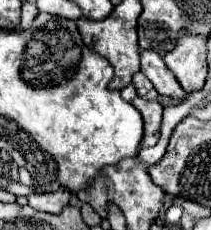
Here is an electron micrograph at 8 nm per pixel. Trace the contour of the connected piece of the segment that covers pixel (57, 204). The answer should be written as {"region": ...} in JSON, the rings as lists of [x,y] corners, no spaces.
{"region":[[[59,187],[55,193],[31,193],[27,197],[29,205],[37,211],[45,211],[45,213],[61,213],[61,209],[69,203],[69,189]]]}

